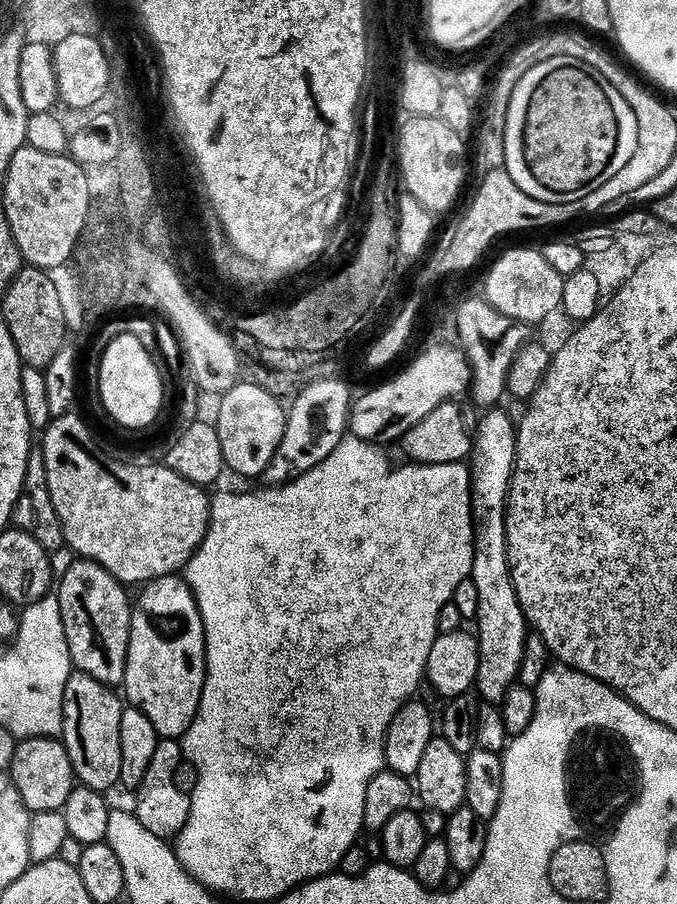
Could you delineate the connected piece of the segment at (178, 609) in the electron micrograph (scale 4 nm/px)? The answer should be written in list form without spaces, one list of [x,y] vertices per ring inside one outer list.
[[[164,576],[154,580],[141,589],[138,606],[150,616],[140,613],[132,619],[131,637],[128,640],[127,662],[124,665],[122,681],[123,695],[127,703],[138,706],[140,711],[150,718],[154,730],[161,738],[176,736],[182,738],[192,729],[196,715],[200,713],[200,699],[204,693],[207,680],[207,636],[200,607],[197,606],[196,596],[183,579],[176,576]]]

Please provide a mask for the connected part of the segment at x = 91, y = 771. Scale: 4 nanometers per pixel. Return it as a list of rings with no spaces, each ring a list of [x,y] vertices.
[[[73,674],[69,678],[67,695],[76,699],[76,740],[80,749],[74,752],[74,772],[83,787],[108,794],[122,781],[122,714],[125,705],[113,689],[94,678]]]

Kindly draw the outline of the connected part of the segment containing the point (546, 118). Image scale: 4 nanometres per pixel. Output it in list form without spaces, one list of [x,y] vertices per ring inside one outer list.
[[[554,58],[550,62],[548,62],[548,72],[546,72],[546,76],[538,82],[538,86],[534,88],[534,92],[530,94],[530,98],[528,98],[528,108],[526,108],[526,134],[524,135],[524,139],[522,141],[522,149],[524,148],[524,156],[528,159],[528,168],[532,171],[532,176],[537,180],[538,183],[541,184],[544,188],[549,188],[552,192],[572,192],[568,194],[583,194],[590,189],[590,178],[592,176],[596,176],[598,172],[604,172],[604,168],[606,168],[606,160],[608,160],[608,156],[612,158],[612,152],[618,152],[618,150],[612,150],[612,148],[618,148],[618,144],[620,144],[620,140],[618,140],[618,112],[616,112],[616,108],[614,106],[610,106],[610,104],[606,104],[606,81],[601,80],[599,76],[596,75],[595,72],[592,71],[591,68],[588,67],[587,64],[581,64],[578,60],[571,60],[570,58]]]

